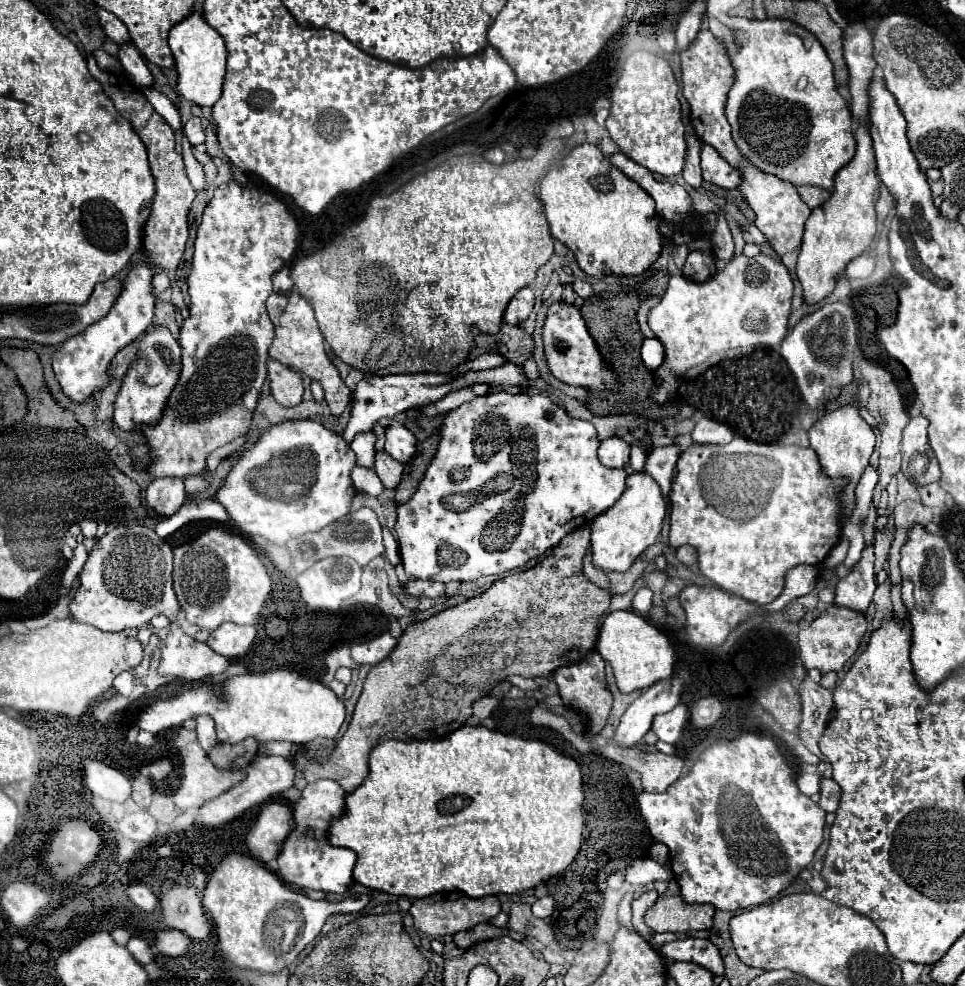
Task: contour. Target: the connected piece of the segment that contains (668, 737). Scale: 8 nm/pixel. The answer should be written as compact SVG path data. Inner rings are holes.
M678 704L672 712L668 712L666 716L658 716L654 718L654 726L652 730L656 732L656 736L664 742L676 744L680 740L680 736L684 734L688 722L688 706Z

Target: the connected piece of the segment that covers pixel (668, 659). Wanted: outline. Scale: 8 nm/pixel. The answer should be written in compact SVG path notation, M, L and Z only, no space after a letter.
M612 612L606 616L600 634L596 650L604 660L610 662L616 678L616 686L628 694L634 690L642 690L646 686L652 686L656 678L666 678L670 670L674 670L674 648L666 634L658 630L650 620L634 614L634 612Z

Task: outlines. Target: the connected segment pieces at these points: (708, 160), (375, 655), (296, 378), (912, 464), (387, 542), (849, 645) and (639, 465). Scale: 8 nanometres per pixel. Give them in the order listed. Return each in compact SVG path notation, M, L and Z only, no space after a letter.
M702 144L700 148L700 166L702 166L702 178L706 182L712 182L726 190L738 188L740 182L738 170L734 170L722 156L718 156L710 144Z
M388 632L370 640L370 642L362 642L362 644L354 644L352 646L352 658L358 664L378 664L384 658L388 658L388 654L394 650L396 646L396 638L390 636Z
M268 360L268 380L270 380L270 392L278 404L298 406L302 402L304 384L302 376L296 370L292 372L292 368Z
M916 416L904 428L902 438L902 474L906 478L922 478L922 484L940 480L938 460L928 446L928 420Z
M384 525L383 529L383 543L385 546L386 558L395 567L400 562L399 545L397 540L392 535L388 526Z
M830 606L826 608L818 618L814 618L810 624L802 626L798 632L798 654L806 670L818 668L824 672L840 672L844 664L856 654L864 634L866 634L868 622L862 612L856 612L852 608L838 608Z
M632 444L632 450L630 450L630 464L636 472L644 472L644 462L646 462L646 452L642 450L642 446L638 444Z

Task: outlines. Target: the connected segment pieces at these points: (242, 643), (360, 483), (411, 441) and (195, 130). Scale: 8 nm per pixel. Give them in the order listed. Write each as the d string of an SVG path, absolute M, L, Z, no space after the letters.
M226 622L210 634L208 646L226 658L240 658L250 650L254 638L256 638L254 626L238 626Z
M356 466L351 471L351 479L357 490L363 491L374 498L384 494L384 486L374 470L366 470L362 466Z
M392 422L392 426L386 428L384 450L400 464L406 464L416 454L416 436L406 426Z
M192 116L186 124L184 124L184 132L190 140L190 144L202 144L204 142L204 130L202 130L202 124L200 124L200 118L198 116Z

